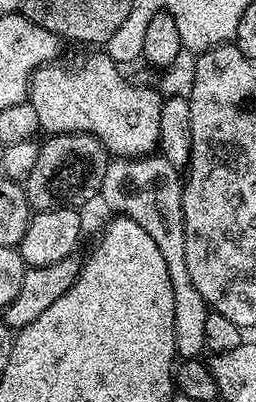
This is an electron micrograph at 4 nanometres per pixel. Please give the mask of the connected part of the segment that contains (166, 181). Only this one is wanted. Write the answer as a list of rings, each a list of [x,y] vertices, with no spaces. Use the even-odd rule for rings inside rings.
[[[163,154],[109,159],[106,178],[102,178],[100,187],[102,200],[113,208],[113,213],[128,216],[134,222],[138,222],[138,226],[142,226],[142,230],[146,230],[146,234],[154,238],[154,246],[162,250],[162,259],[166,261],[166,270],[170,274],[170,286],[174,286],[174,330],[178,334],[204,334],[210,309],[202,294],[198,294],[194,282],[190,282],[190,270],[186,270],[186,226],[182,218],[183,193],[181,169],[176,168]]]

